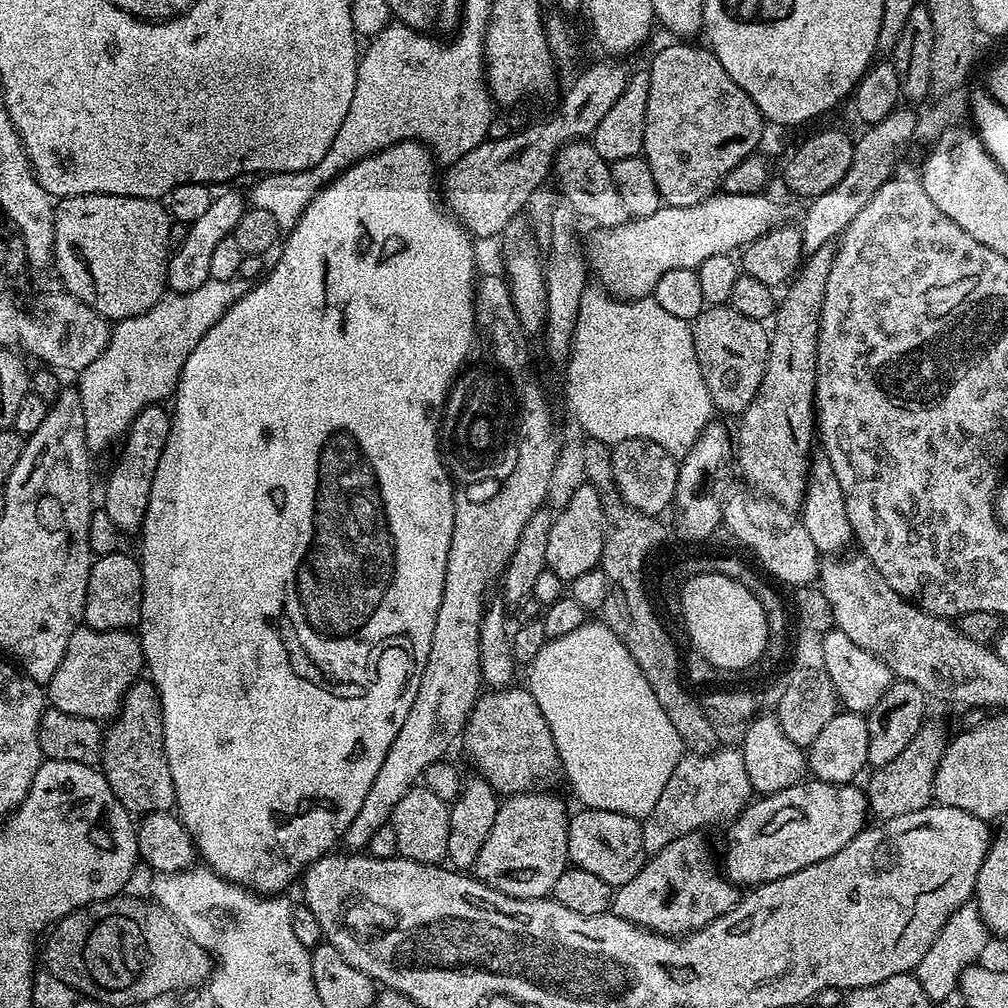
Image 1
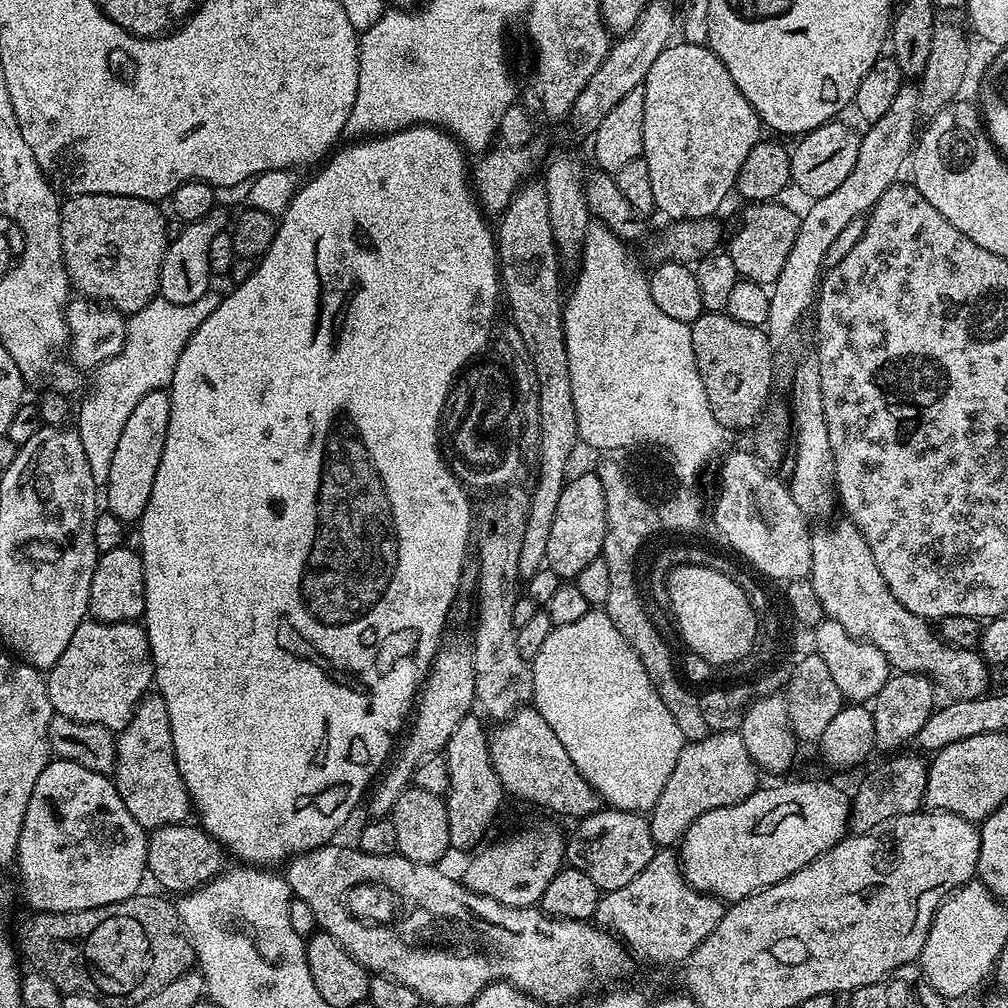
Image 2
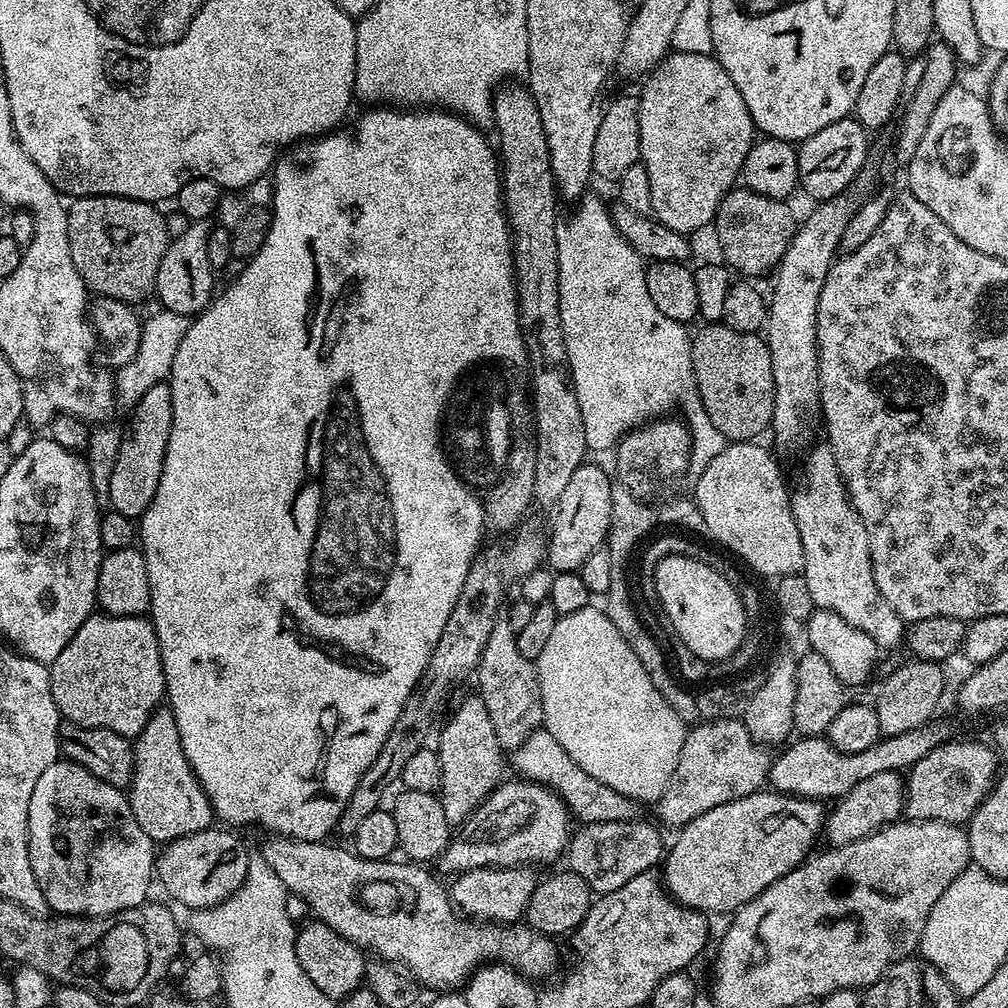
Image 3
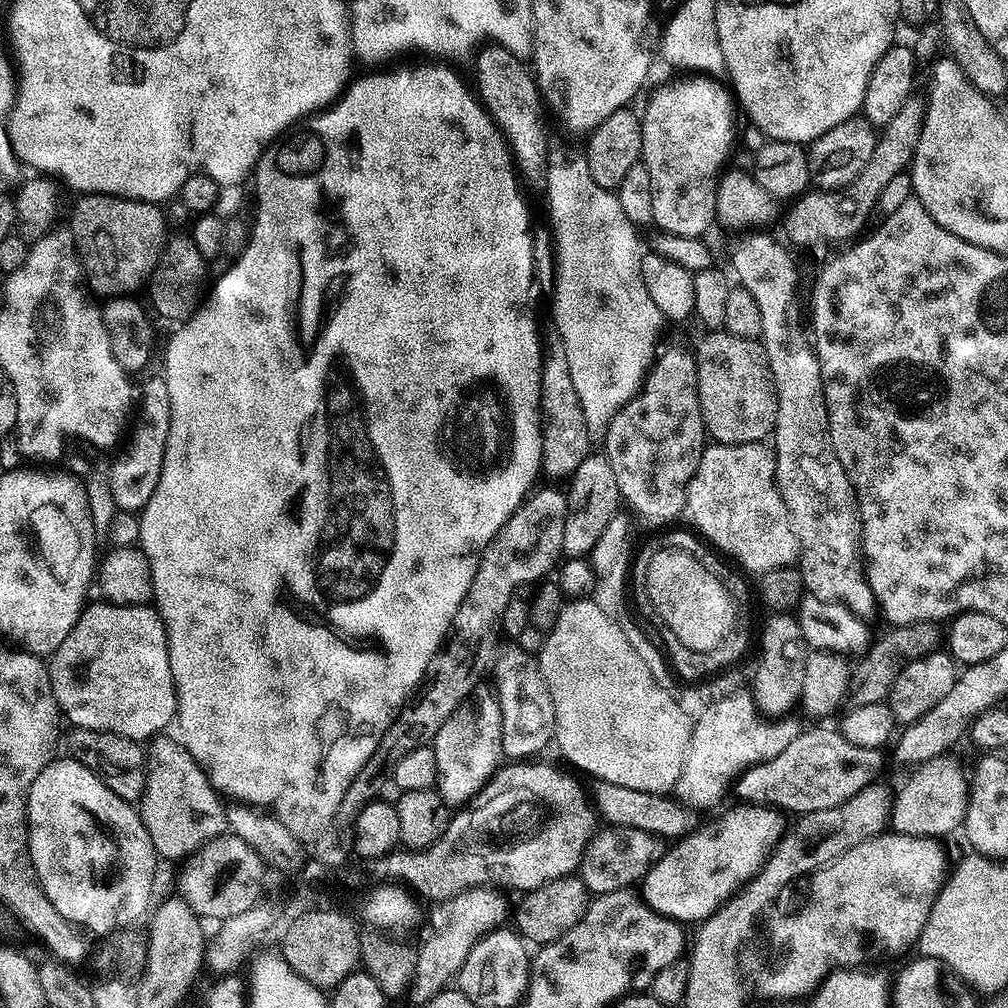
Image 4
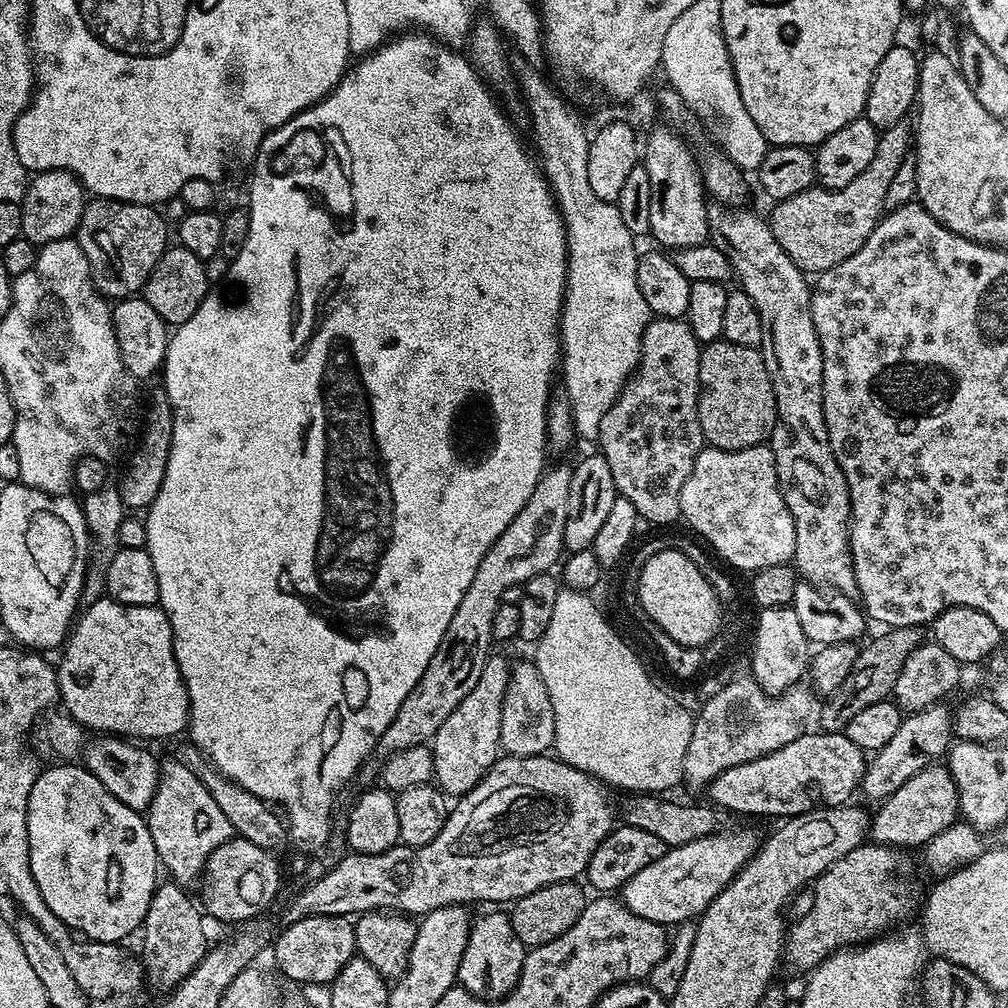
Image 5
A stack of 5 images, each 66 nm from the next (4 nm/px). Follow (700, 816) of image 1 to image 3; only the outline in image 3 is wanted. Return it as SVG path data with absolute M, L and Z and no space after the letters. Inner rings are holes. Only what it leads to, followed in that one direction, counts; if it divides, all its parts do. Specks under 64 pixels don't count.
M732 719L704 720L685 735L678 766L658 802L661 825L673 824L673 829L679 830L698 818L698 814L706 814L714 806L734 802L765 787L773 757L768 756L767 747L750 738L743 719Z

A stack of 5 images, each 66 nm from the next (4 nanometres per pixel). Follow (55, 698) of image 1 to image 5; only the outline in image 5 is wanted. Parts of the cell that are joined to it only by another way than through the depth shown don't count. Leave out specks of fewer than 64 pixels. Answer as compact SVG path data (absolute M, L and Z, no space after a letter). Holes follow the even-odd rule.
M111 598L103 599L79 613L59 653L60 664L57 663L55 669L60 691L58 700L61 705L64 703L63 711L85 729L100 732L96 734L115 734L148 742L144 740L160 740L163 736L183 733L188 727L188 695L174 658L174 642L166 614L156 604L130 606Z

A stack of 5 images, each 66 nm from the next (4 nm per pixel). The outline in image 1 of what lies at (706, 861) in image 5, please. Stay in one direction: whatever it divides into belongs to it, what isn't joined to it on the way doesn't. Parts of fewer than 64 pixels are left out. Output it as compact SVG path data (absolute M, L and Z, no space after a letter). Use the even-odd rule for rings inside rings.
M808 778L786 790L770 792L753 799L752 803L727 825L724 864L722 860L724 875L737 886L755 886L786 878L786 874L794 874L806 866L814 866L814 862L822 862L822 858L830 858L830 854L838 854L842 846L846 846L864 831L870 820L865 789L856 787L855 783L831 784Z

